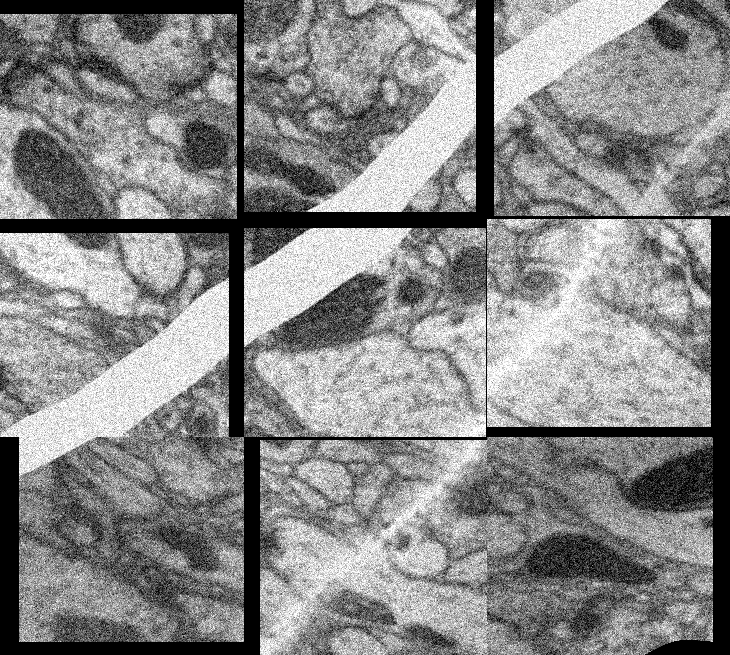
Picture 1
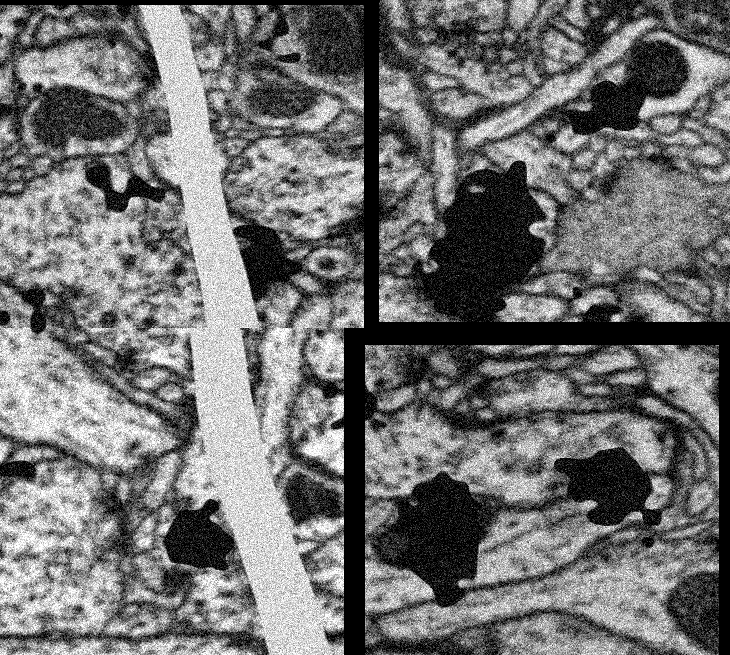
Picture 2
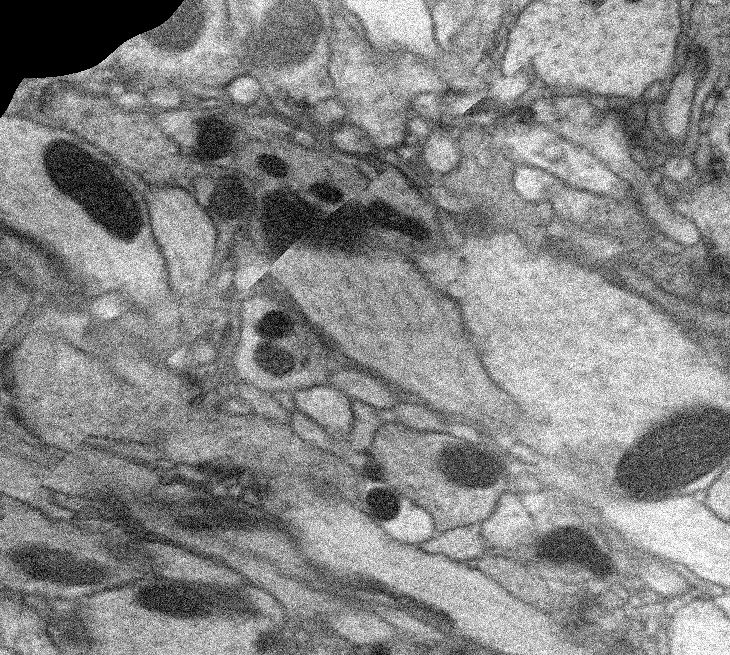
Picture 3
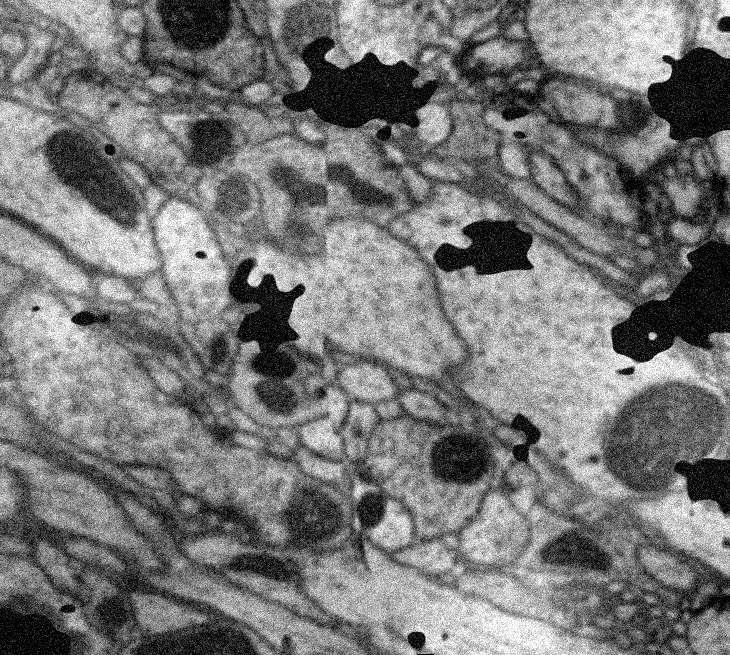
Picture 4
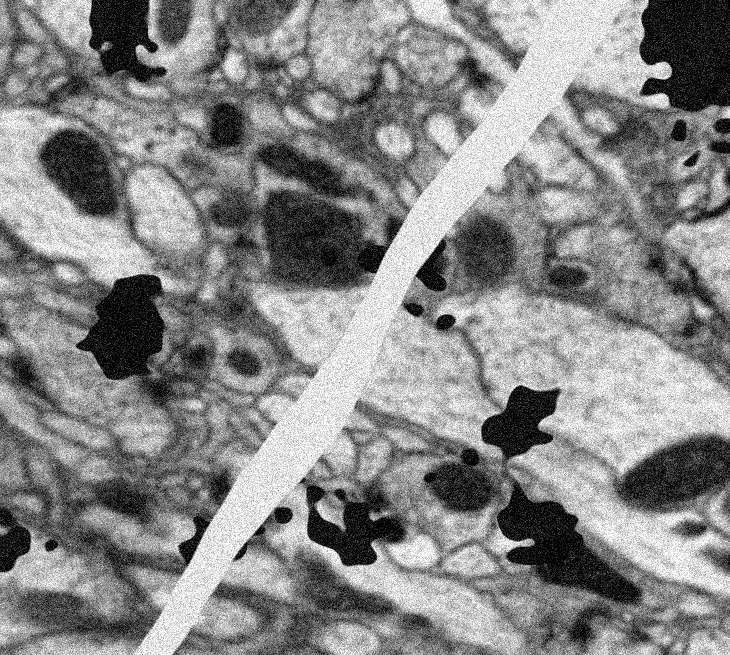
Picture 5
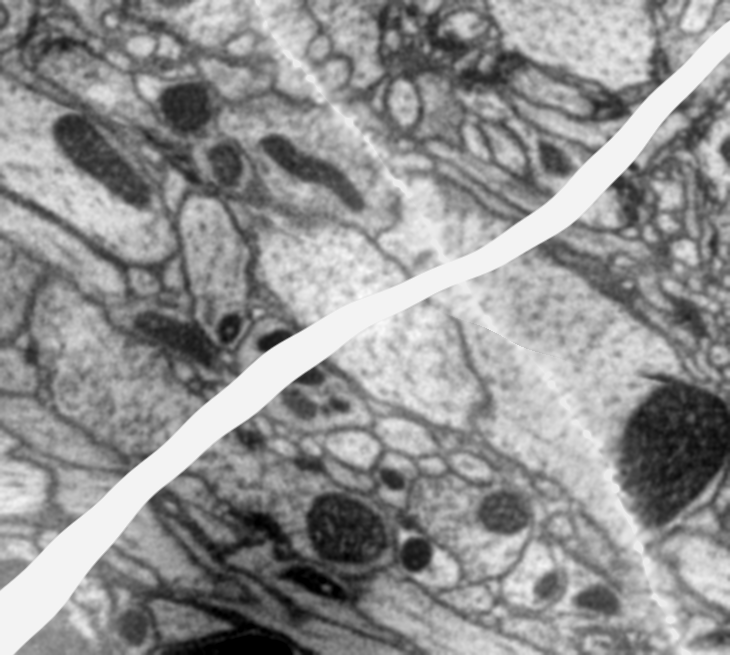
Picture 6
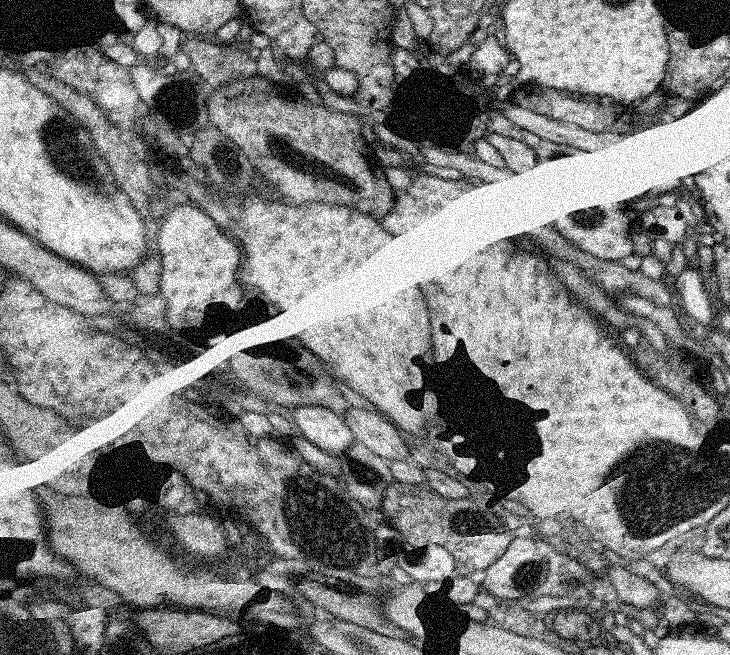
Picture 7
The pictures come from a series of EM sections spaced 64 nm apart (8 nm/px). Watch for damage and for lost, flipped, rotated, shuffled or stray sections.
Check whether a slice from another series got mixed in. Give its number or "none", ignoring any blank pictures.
2

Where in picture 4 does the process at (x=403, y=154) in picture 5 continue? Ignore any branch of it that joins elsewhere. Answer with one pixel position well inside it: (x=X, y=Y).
(x=434, y=123)

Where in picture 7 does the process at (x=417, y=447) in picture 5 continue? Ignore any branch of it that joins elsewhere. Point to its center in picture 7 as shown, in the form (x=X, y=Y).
(x=449, y=488)

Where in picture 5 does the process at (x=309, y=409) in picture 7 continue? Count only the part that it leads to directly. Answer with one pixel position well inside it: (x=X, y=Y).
(x=339, y=449)

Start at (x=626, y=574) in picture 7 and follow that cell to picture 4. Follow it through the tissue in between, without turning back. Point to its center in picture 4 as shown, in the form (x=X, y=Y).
(x=675, y=574)

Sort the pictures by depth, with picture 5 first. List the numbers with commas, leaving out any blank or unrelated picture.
5, 1, 3, 4, 6, 7

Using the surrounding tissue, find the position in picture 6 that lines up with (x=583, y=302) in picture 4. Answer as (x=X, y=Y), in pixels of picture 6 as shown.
(x=572, y=306)

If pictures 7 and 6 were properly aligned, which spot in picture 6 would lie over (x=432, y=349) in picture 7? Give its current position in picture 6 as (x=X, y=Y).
(x=457, y=339)

